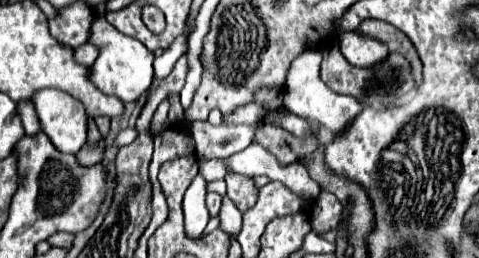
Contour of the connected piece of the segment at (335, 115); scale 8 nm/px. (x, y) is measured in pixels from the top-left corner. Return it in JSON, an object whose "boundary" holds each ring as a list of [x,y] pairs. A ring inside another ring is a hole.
{"boundary":[[[318,48],[300,54],[300,58],[296,58],[296,62],[292,64],[288,72],[288,82],[284,88],[284,106],[296,116],[312,118],[314,122],[326,126],[332,132],[344,130],[344,126],[352,122],[352,118],[362,110],[362,104],[356,98],[340,96],[340,94],[334,94],[332,90],[326,90],[324,82],[320,80],[320,50]]]}

